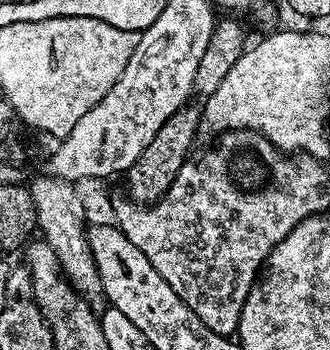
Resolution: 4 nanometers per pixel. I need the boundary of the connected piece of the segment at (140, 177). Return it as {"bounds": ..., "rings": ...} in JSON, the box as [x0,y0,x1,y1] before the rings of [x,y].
{"bounds":[126,17,246,205],"rings":[[[224,17],[217,22],[216,28],[210,33],[206,53],[202,53],[202,61],[198,61],[198,69],[194,73],[191,98],[197,99],[197,103],[189,101],[183,107],[178,108],[168,118],[166,125],[162,125],[162,129],[158,129],[158,133],[154,133],[154,138],[150,140],[150,145],[146,145],[146,149],[142,149],[138,161],[134,161],[134,165],[130,165],[130,169],[126,172],[126,179],[128,179],[127,198],[131,202],[155,205],[170,189],[170,185],[174,185],[182,165],[190,158],[191,151],[188,150],[191,149],[196,134],[201,134],[201,105],[210,97],[210,93],[214,93],[214,89],[218,89],[218,85],[222,85],[226,73],[230,73],[230,69],[234,69],[234,61],[238,61],[238,57],[242,57],[242,53],[246,50],[244,27],[240,23],[243,22],[239,18]]]}

